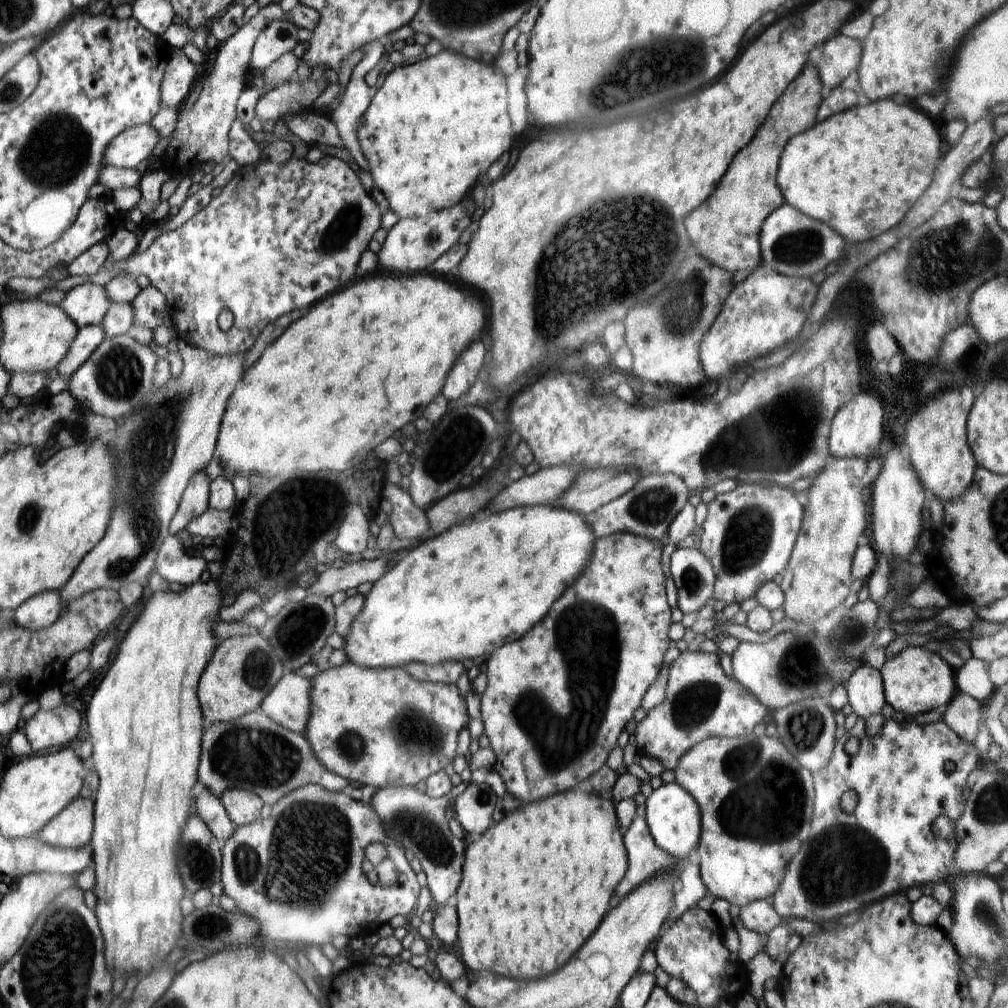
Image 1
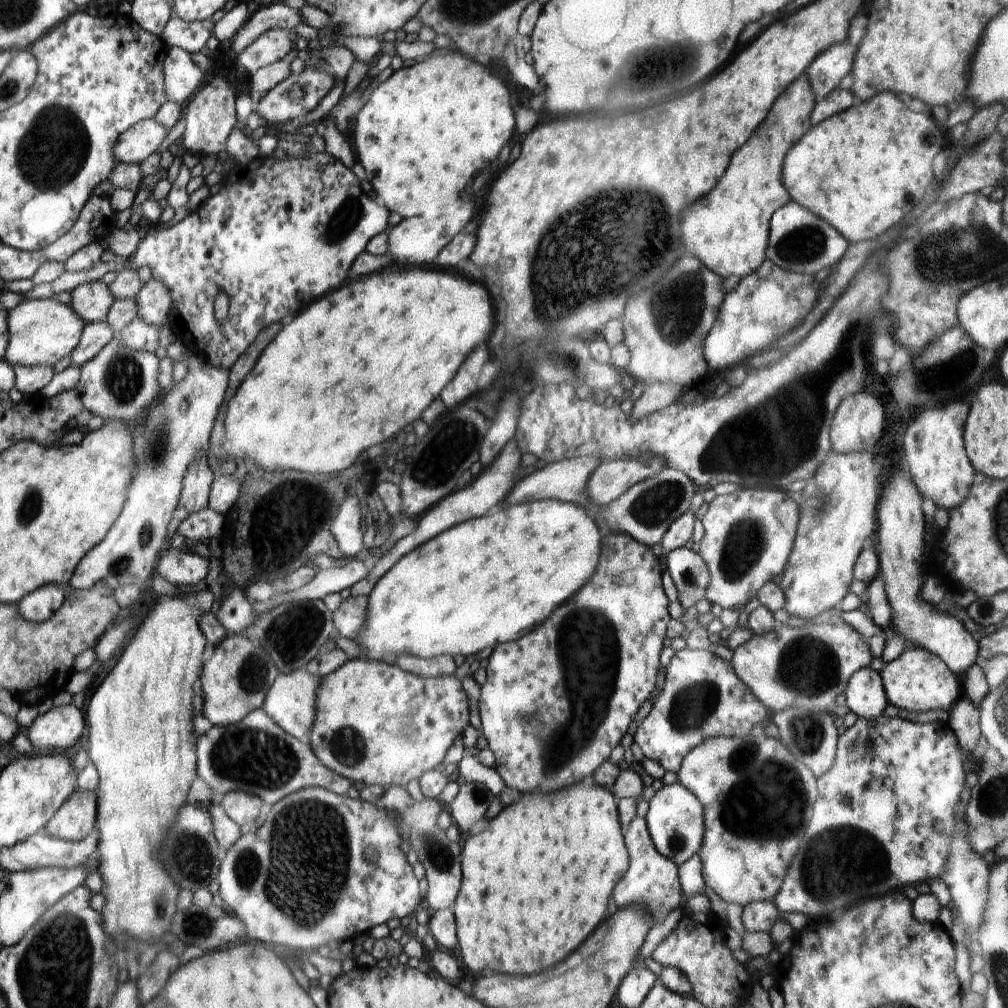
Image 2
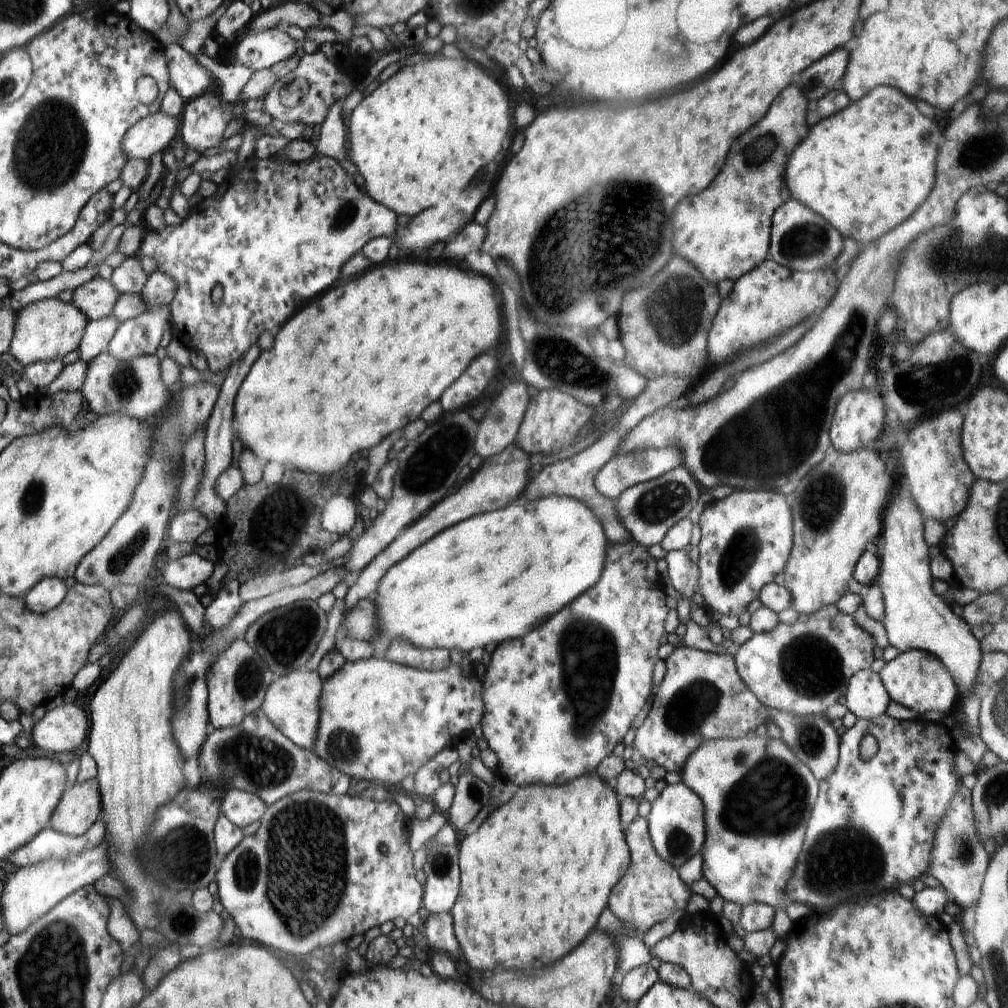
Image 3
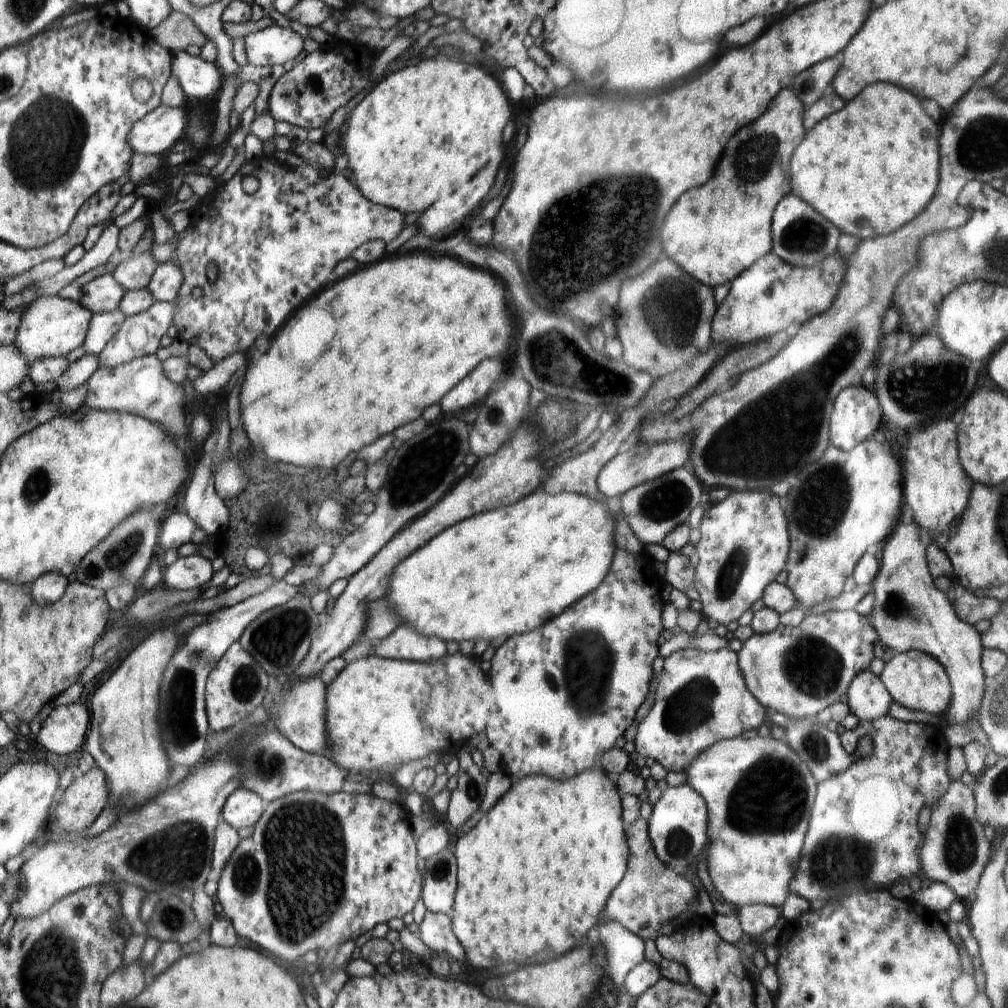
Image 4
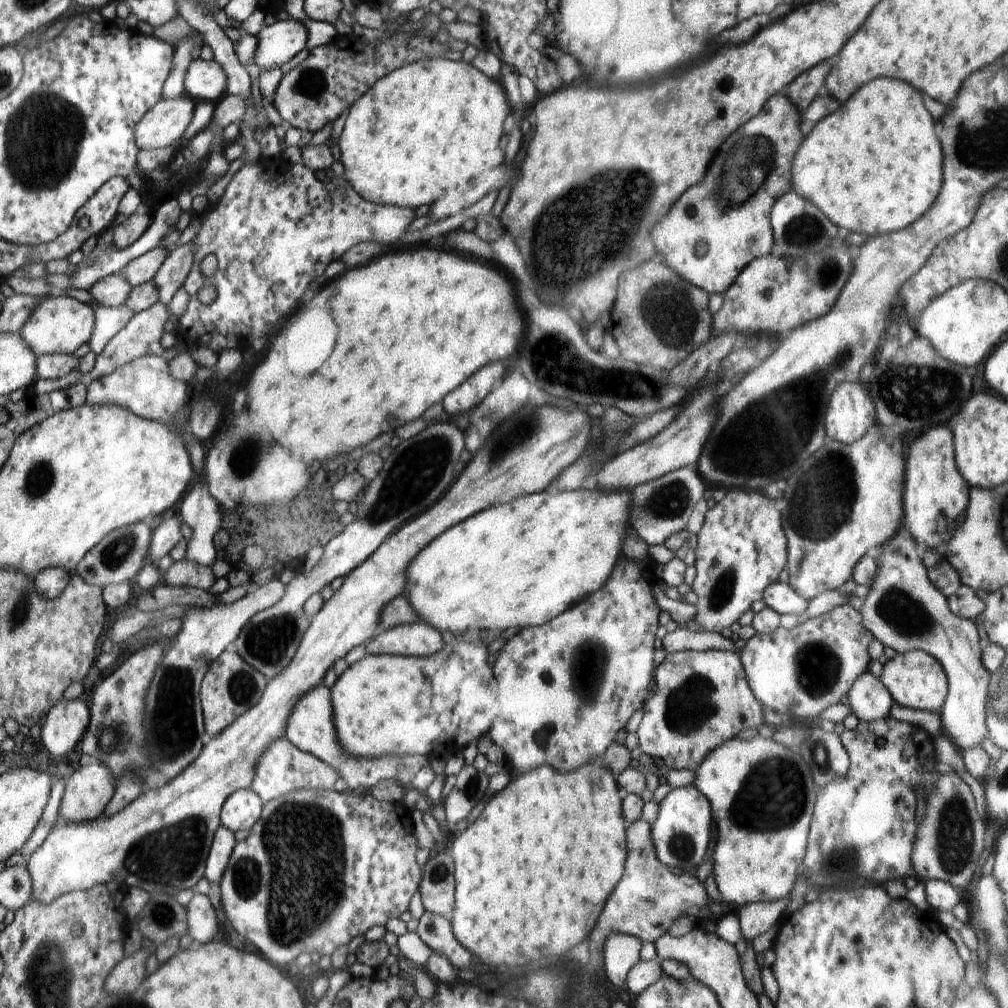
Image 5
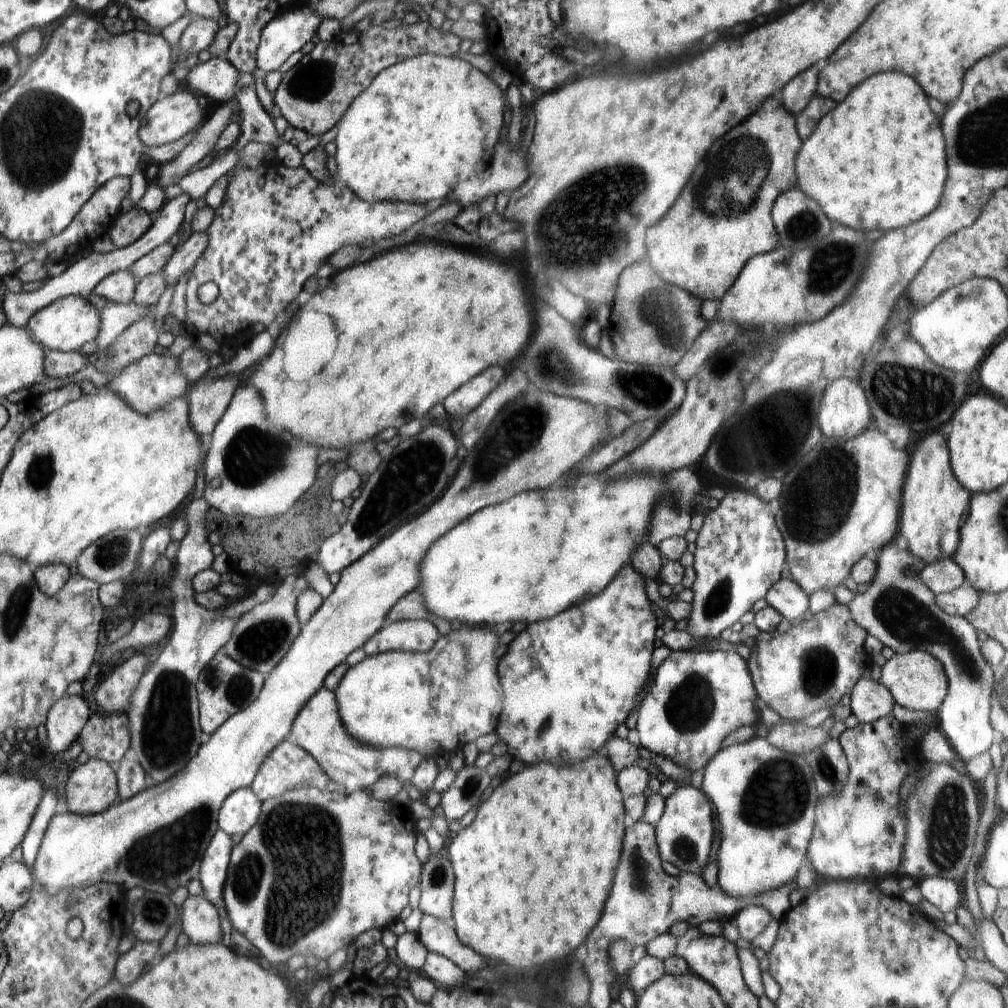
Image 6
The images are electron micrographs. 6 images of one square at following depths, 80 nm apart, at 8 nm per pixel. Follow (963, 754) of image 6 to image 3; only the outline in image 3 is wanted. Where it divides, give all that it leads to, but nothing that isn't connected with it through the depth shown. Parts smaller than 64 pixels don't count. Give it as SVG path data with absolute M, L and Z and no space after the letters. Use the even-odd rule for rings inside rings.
M902 490L902 492L898 492L896 496L894 496L894 500L892 500L892 504L888 506L888 510L886 510L886 514L884 514L884 534L882 534L882 538L879 538L879 550L878 550L878 557L880 558L880 572L878 573L878 578L876 582L878 582L879 587L881 588L881 593L883 594L883 607L884 607L884 618L882 623L886 630L886 636L889 640L889 644L895 646L900 650L900 652L909 651L909 650L923 650L927 653L932 653L942 664L946 667L948 674L953 678L957 689L959 690L960 699L961 700L966 698L970 693L971 690L974 688L974 685L978 683L978 671L980 666L980 661L983 655L981 651L981 641L977 637L977 634L974 632L974 628L970 627L970 625L963 619L960 618L956 613L952 611L951 605L948 605L947 602L944 600L943 596L936 594L933 590L933 578L929 569L929 552L927 551L926 541L924 541L924 516L921 513L921 510L917 507L917 504L914 502L914 499L911 497L911 494L908 490Z

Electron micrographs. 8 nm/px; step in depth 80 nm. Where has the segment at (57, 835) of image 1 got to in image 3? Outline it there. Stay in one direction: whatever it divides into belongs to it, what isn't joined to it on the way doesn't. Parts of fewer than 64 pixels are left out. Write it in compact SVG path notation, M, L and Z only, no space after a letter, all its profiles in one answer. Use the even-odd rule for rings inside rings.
M98 781L74 783L63 794L52 828L55 831L77 837L83 835L102 817L102 792Z

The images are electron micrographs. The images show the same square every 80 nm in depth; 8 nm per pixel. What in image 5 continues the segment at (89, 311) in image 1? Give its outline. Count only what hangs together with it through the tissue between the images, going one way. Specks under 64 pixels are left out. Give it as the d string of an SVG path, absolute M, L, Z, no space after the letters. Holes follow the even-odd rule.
M121 274L108 275L87 290L97 303L95 306L118 308L125 304L131 286Z

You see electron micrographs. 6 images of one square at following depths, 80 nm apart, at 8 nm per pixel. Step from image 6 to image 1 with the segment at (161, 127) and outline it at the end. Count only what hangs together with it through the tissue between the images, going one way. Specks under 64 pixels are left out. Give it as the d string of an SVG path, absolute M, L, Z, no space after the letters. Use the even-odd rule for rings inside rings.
M148 123L123 130L106 148L104 167L135 169L150 156L158 142L158 133Z

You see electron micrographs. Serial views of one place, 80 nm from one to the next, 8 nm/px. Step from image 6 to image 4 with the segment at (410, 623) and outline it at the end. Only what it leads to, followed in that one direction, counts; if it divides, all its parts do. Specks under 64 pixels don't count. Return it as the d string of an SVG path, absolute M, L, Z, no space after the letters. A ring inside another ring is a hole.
M398 625L390 636L381 641L374 644L370 652L382 658L435 663L447 654L444 641L436 637L425 637L406 625Z

